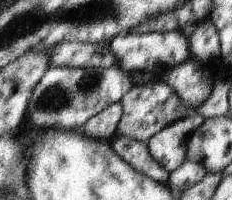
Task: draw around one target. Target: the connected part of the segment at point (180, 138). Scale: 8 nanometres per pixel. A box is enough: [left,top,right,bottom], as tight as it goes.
[147,113,204,171]

